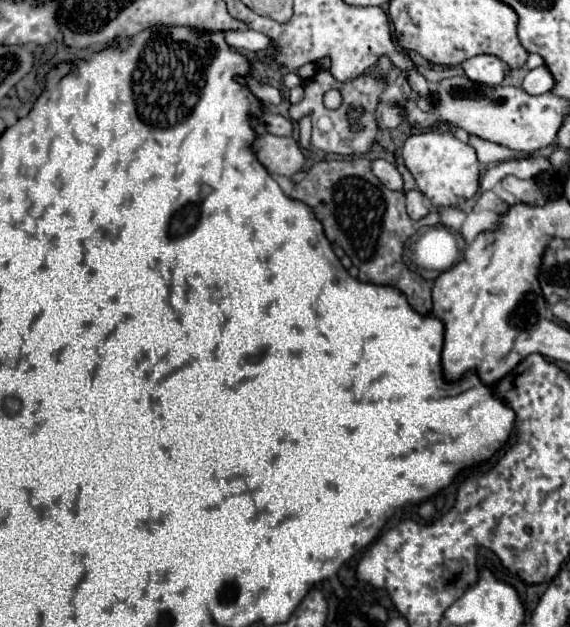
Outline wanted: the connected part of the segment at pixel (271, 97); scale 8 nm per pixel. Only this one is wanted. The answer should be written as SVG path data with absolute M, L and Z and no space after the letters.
M249 75L249 77L235 77L237 79L245 79L245 83L250 91L261 99L264 105L279 105L282 102L282 95L280 91L274 87L268 85L258 84L258 81L254 76Z

